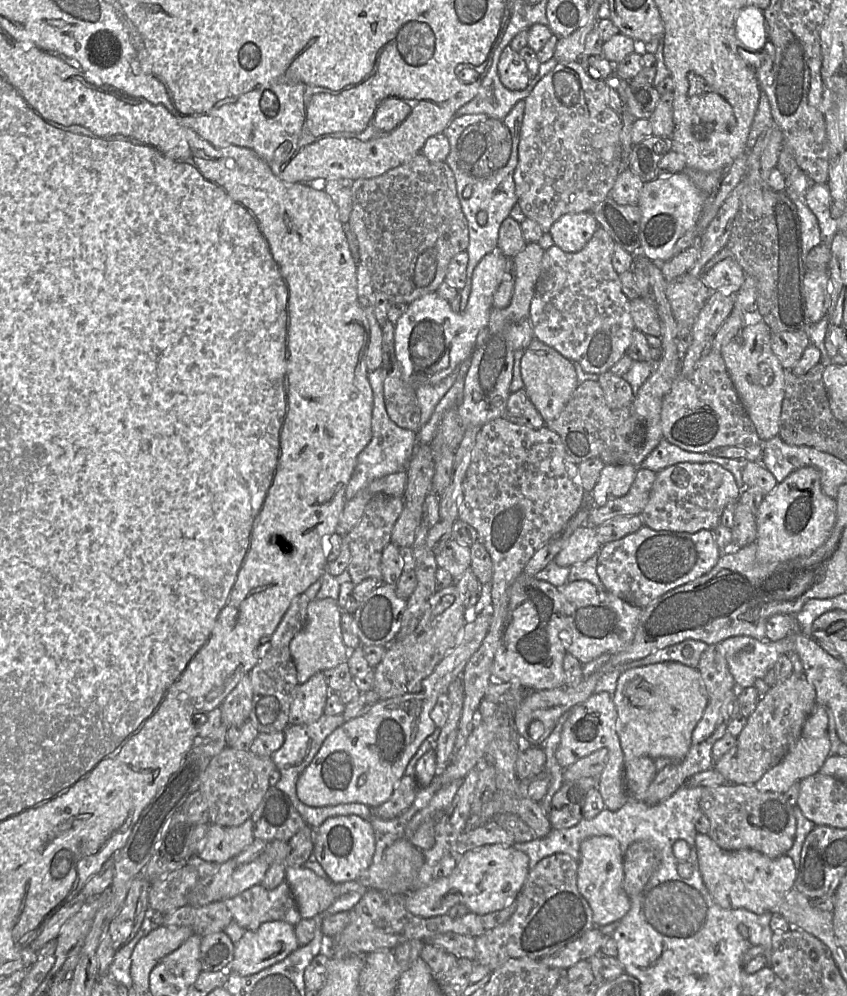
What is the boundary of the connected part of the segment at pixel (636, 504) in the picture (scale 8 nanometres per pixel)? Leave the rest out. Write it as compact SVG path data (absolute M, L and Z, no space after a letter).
M639 467L635 479L624 496L607 502L602 507L590 508L588 524L598 527L616 517L641 515L645 508L656 479L656 473Z

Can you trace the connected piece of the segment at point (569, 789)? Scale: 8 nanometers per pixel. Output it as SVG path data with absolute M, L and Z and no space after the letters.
M585 777L564 782L552 799L549 820L553 829L570 828L583 819L583 807L588 793L598 788L598 778Z

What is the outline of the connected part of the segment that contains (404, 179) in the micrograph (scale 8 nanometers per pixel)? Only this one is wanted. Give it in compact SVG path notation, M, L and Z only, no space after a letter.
M419 153L411 160L390 169L380 176L357 179L349 182L349 184L352 197L352 210L348 223L344 225L349 226L357 238L360 255L359 263L364 264L369 271L374 291L384 293L391 303L404 303L408 305L426 294L436 292L441 283L445 281L448 265L452 258L458 253L466 251L469 244L468 223L457 197L454 173L448 164L445 161L432 162L422 153Z

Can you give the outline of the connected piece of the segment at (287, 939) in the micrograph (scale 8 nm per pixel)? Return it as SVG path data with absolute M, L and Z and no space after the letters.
M283 921L265 922L256 930L246 930L234 943L233 959L226 970L235 971L241 976L250 976L268 968L286 958L298 948L294 926Z

